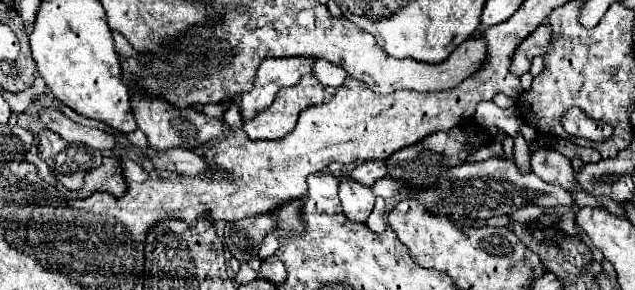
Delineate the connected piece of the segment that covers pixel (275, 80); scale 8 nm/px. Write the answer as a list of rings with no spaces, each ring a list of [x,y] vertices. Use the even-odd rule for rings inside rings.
[[[283,57],[283,59],[265,59],[255,75],[253,91],[235,97],[243,109],[243,119],[251,119],[259,111],[267,109],[275,93],[283,87],[293,87],[301,81],[303,75],[311,73],[315,59],[313,57]]]

